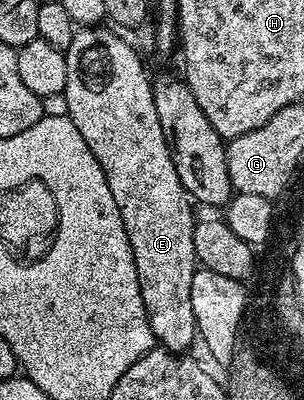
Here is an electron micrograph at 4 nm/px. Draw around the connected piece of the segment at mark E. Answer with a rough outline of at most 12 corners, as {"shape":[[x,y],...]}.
{"shape":[[107,25],[65,53],[166,351],[197,339],[196,208],[142,57]]}

